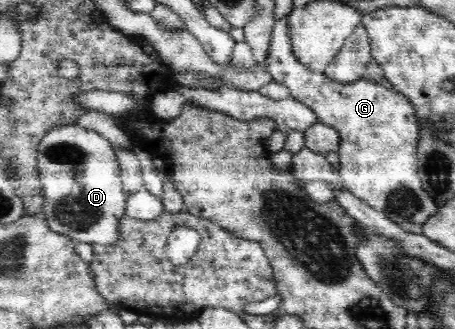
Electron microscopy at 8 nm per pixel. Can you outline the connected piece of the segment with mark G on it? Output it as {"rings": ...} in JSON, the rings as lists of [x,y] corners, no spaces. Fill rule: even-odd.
{"rings":[[[288,17],[276,20],[270,39],[270,51],[268,51],[267,69],[271,73],[274,82],[280,82],[290,89],[290,95],[300,100],[307,108],[312,109],[322,124],[330,125],[340,134],[338,153],[340,156],[338,173],[342,178],[345,189],[350,190],[358,199],[364,201],[369,207],[376,209],[388,219],[400,224],[402,221],[421,223],[428,221],[439,209],[437,202],[422,187],[418,177],[417,145],[419,140],[419,123],[415,115],[412,102],[394,91],[387,89],[380,83],[371,82],[362,78],[349,83],[336,82],[326,74],[317,73],[307,69],[292,52],[290,42],[290,28]]]}

